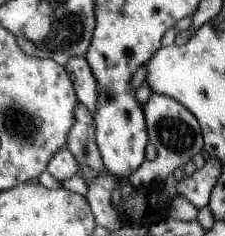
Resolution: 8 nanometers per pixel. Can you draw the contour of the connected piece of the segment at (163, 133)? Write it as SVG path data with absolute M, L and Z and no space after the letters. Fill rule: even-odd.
M151 93L142 107L149 143L156 148L152 162L142 162L127 179L134 189L144 184L160 184L177 166L184 166L196 153L203 153L201 130L195 116L177 100L169 96Z

